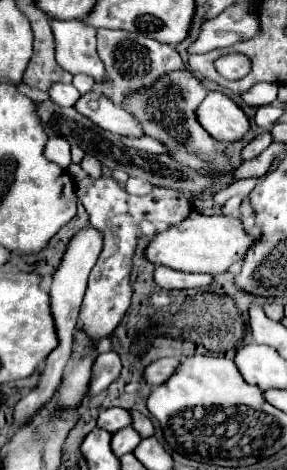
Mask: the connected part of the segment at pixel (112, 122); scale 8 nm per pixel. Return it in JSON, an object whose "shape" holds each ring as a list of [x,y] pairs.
{"shape":[[[91,90],[87,94],[81,94],[81,98],[75,104],[75,110],[79,114],[87,116],[97,126],[101,126],[103,130],[115,132],[119,136],[143,136],[135,118],[129,112],[125,112],[121,106],[115,106],[99,90]]]}

